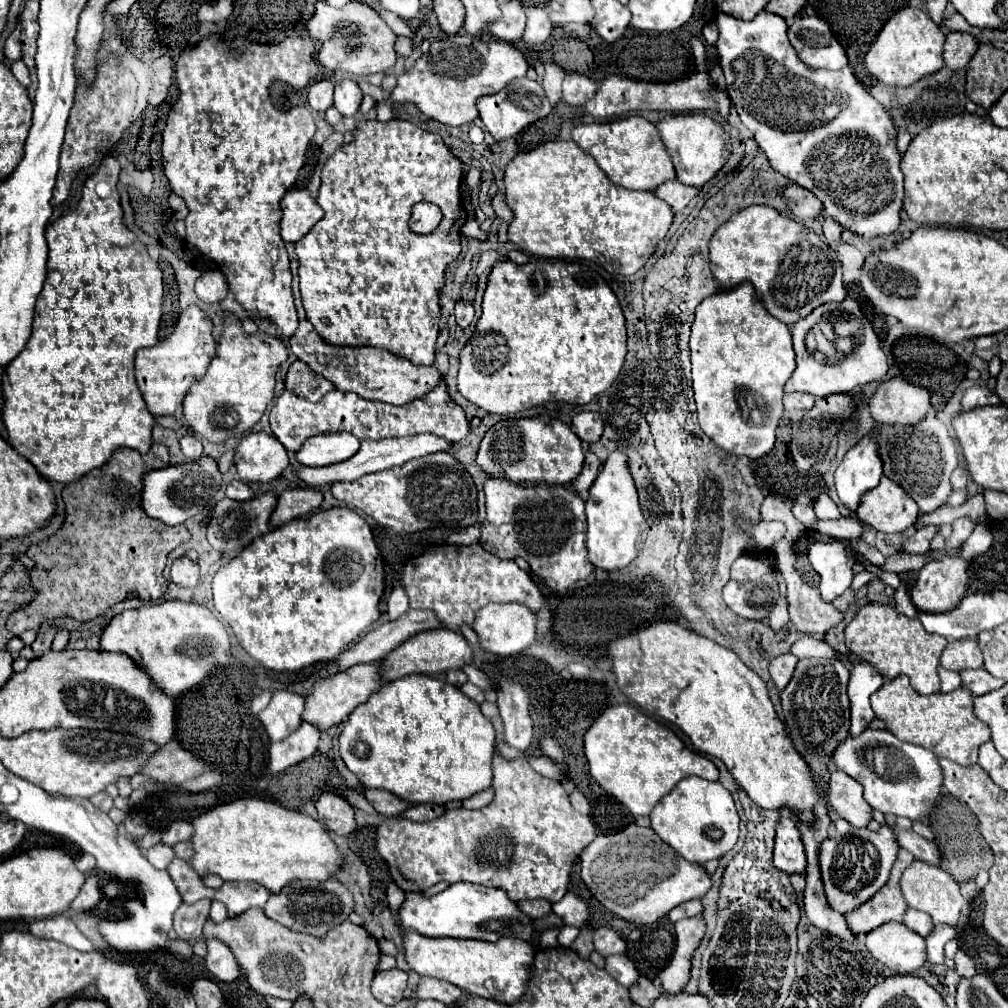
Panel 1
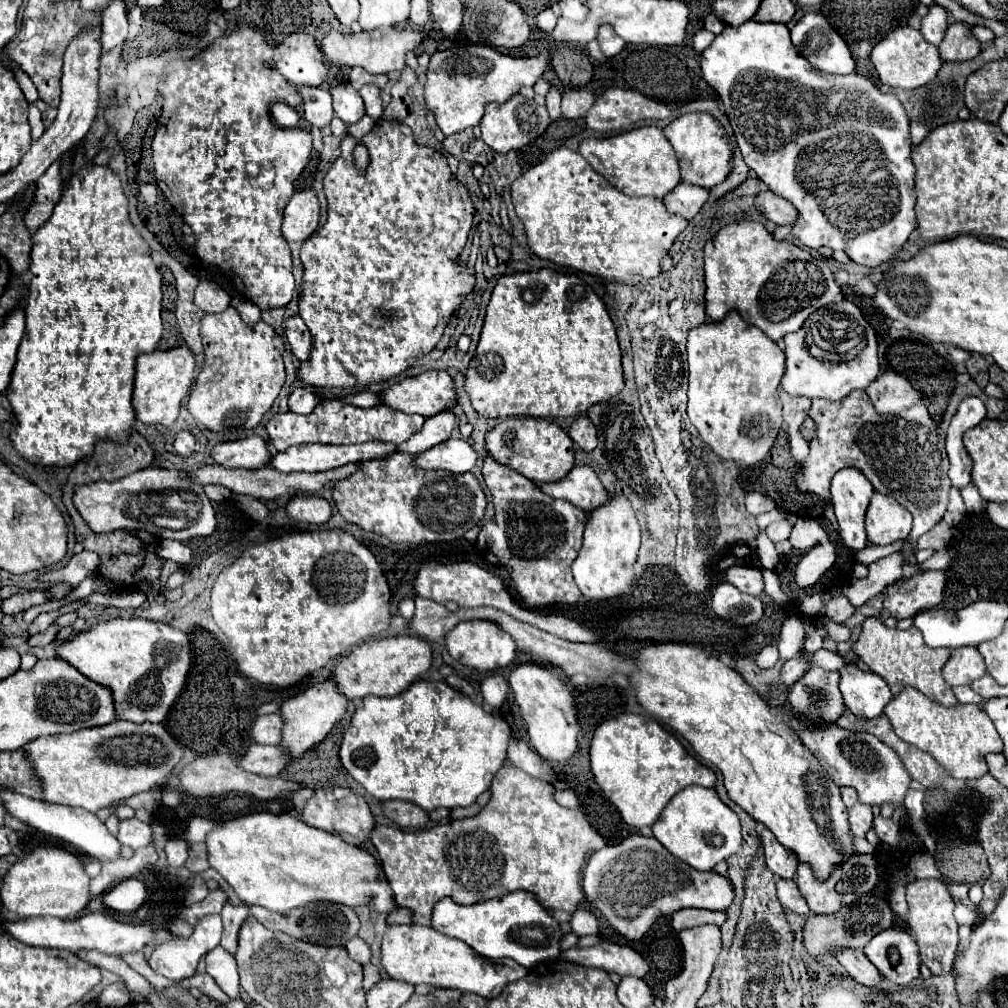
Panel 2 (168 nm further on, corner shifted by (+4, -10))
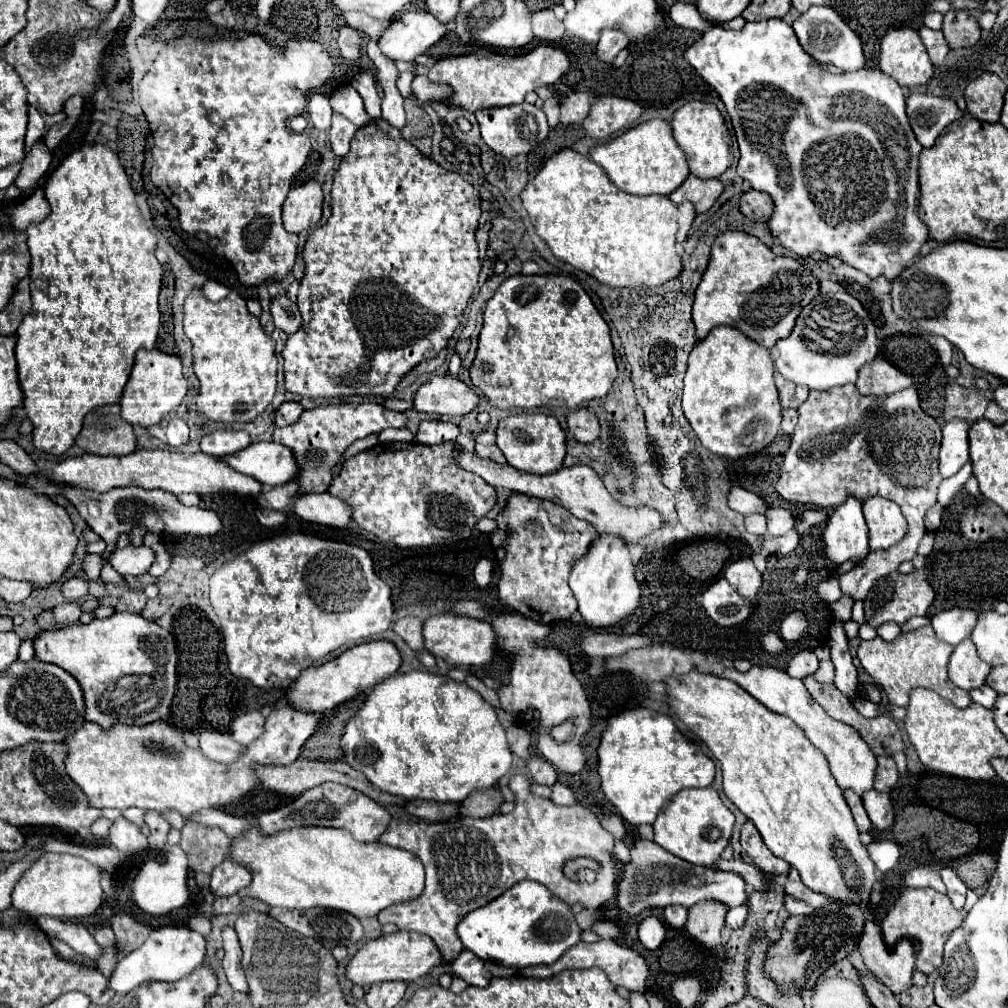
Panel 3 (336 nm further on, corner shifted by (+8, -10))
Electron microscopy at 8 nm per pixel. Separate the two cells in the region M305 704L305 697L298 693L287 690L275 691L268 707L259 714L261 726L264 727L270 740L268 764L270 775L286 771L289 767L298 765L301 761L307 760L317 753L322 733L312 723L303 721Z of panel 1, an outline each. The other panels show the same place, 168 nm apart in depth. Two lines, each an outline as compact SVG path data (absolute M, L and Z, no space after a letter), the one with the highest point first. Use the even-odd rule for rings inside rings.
M287 690L275 691L268 707L260 712L259 721L270 742L284 740L303 723L305 697Z
M303 721L300 727L282 741L269 744L269 773L286 771L293 765L313 757L317 753L321 731L312 723Z

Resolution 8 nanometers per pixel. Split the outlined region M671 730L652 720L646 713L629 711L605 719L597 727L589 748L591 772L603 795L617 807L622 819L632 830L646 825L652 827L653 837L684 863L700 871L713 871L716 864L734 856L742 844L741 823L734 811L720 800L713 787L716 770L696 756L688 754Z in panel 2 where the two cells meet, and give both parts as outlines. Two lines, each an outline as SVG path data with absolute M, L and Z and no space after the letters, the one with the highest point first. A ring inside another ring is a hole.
M625 711L617 717L605 719L591 738L588 755L591 772L603 795L617 807L632 830L654 825L668 801L682 789L690 785L715 787L716 770L689 755L670 732L646 713Z
M690 785L676 793L651 827L653 837L669 853L704 872L713 871L716 864L734 856L742 844L738 815L720 800L714 788L699 785Z

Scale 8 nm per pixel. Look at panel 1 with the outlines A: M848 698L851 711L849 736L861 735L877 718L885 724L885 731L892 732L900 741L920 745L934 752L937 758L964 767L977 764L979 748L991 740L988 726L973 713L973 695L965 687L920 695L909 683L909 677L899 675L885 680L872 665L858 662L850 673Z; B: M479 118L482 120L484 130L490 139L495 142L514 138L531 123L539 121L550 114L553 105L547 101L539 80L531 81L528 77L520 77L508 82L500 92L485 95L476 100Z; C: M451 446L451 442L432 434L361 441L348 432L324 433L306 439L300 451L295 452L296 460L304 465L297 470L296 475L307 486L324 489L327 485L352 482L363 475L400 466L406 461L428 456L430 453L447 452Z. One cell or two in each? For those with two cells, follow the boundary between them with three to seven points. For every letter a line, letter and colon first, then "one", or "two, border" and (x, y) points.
A: two, border (885, 680), (869, 697), (870, 706), (875, 717)
B: one
C: two, border (361, 441), (359, 448), (346, 460), (324, 466), (304, 466)

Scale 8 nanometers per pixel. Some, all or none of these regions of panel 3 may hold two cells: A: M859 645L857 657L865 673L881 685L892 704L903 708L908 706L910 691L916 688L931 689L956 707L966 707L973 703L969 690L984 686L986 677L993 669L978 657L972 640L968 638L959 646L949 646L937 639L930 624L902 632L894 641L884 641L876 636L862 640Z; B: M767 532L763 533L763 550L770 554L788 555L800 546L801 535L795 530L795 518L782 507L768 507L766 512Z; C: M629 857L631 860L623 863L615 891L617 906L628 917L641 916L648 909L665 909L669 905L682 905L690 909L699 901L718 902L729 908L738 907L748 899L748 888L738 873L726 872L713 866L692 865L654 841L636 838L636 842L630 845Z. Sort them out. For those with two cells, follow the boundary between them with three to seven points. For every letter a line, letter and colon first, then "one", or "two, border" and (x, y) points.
A: two, border (954, 646), (948, 658), (946, 673), (957, 686), (968, 691)
B: two, border (794, 528), (792, 527), (780, 535), (767, 532)
C: one

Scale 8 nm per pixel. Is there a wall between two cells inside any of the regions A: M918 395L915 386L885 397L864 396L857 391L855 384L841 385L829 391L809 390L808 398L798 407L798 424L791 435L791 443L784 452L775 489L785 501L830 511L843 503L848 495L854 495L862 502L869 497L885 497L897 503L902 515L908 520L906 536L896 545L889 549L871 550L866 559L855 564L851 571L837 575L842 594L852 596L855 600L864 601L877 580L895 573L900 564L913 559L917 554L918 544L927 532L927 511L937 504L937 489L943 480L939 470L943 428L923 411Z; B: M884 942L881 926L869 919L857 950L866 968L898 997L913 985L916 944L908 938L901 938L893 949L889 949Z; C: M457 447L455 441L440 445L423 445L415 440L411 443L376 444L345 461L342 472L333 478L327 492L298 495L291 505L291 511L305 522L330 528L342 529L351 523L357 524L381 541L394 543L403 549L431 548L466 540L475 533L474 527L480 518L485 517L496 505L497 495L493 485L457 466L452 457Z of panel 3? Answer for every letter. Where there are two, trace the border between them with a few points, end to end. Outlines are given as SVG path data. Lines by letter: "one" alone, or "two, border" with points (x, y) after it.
A: one
B: one
C: two, border (327, 492), (343, 500), (349, 506), (352, 522)

